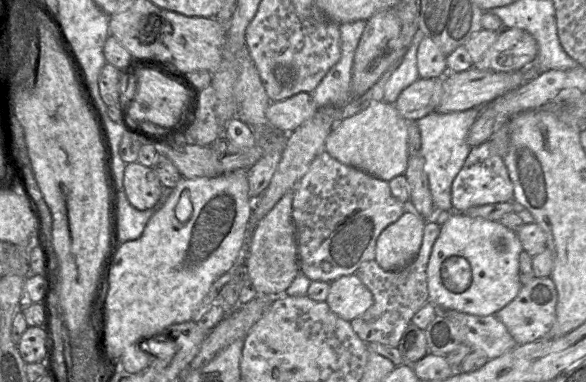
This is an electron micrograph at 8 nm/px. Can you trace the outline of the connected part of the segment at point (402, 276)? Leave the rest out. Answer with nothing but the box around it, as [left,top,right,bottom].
[350,207,449,347]

